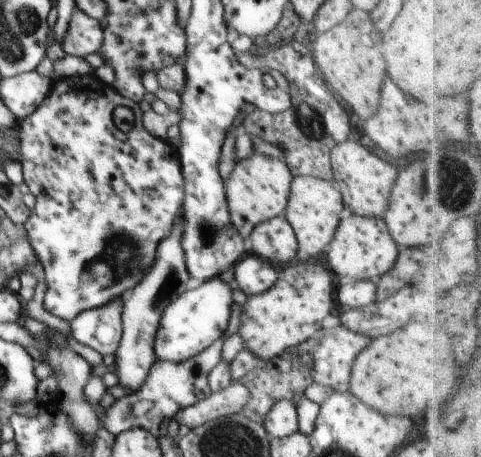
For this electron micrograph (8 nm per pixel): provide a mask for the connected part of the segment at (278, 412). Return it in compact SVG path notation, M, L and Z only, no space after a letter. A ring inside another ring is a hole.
M285 399L278 400L265 415L262 424L269 440L290 437L298 432L298 413L294 402Z

